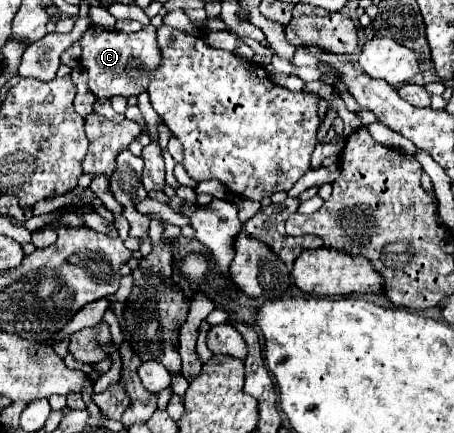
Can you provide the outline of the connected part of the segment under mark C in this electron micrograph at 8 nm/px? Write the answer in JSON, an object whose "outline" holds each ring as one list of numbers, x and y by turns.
{"outline":[[148,25,140,33,120,33,120,31,100,31,90,27,82,39,82,57,80,63,88,71,90,89,98,99,108,99,114,95,140,95,148,89,150,75,160,63,160,49,156,47,156,27]]}

